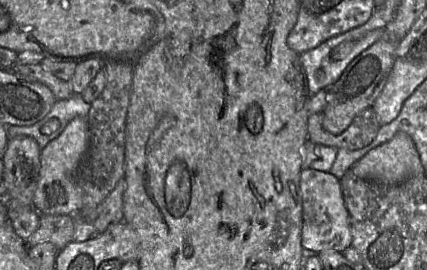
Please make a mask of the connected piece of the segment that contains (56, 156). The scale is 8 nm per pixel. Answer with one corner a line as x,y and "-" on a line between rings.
75,117
57,138
41,150
39,180
33,196
33,208
39,214
74,216
81,210
83,192
74,174
85,158
88,147
87,117

